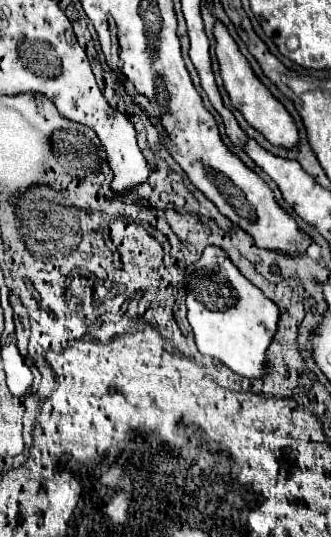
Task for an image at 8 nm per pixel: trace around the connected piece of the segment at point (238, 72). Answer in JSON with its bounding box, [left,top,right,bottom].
[214,21,298,147]

